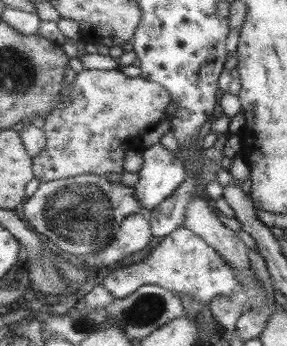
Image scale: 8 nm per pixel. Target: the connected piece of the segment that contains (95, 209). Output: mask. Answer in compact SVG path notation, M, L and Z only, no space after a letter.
M91 174L41 182L35 194L28 199L23 208L27 223L37 234L44 237L53 247L61 246L63 250L77 257L107 249L115 241L123 222L129 216L143 212L144 207L138 200L135 187L128 187L121 182L111 182L105 175Z

